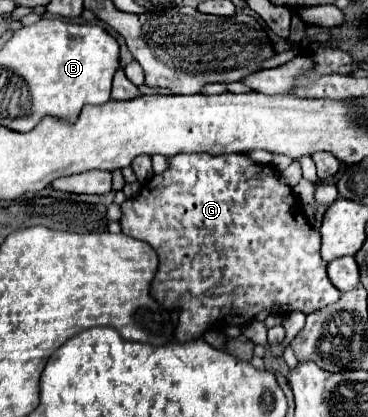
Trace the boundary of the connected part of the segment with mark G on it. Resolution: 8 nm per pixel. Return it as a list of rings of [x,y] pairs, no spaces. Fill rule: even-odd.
[[[195,153],[195,155],[175,155],[169,159],[169,169],[161,175],[153,175],[134,199],[127,199],[121,205],[121,219],[119,225],[123,229],[123,233],[127,233],[129,237],[135,237],[139,241],[149,243],[157,257],[159,257],[159,267],[155,271],[153,283],[151,283],[151,297],[161,303],[167,311],[175,311],[179,313],[179,327],[177,327],[177,341],[185,341],[185,339],[197,339],[203,337],[203,333],[217,323],[223,325],[239,325],[245,327],[257,313],[261,311],[271,311],[271,313],[279,313],[279,315],[287,315],[291,311],[303,311],[303,313],[311,313],[315,309],[327,307],[331,303],[335,303],[341,295],[341,291],[337,287],[333,287],[327,279],[327,261],[323,261],[323,257],[319,255],[319,241],[321,235],[309,225],[301,203],[295,199],[293,191],[279,181],[277,171],[271,165],[257,165],[251,163],[251,159],[247,159],[245,155],[207,155],[207,153]]]

